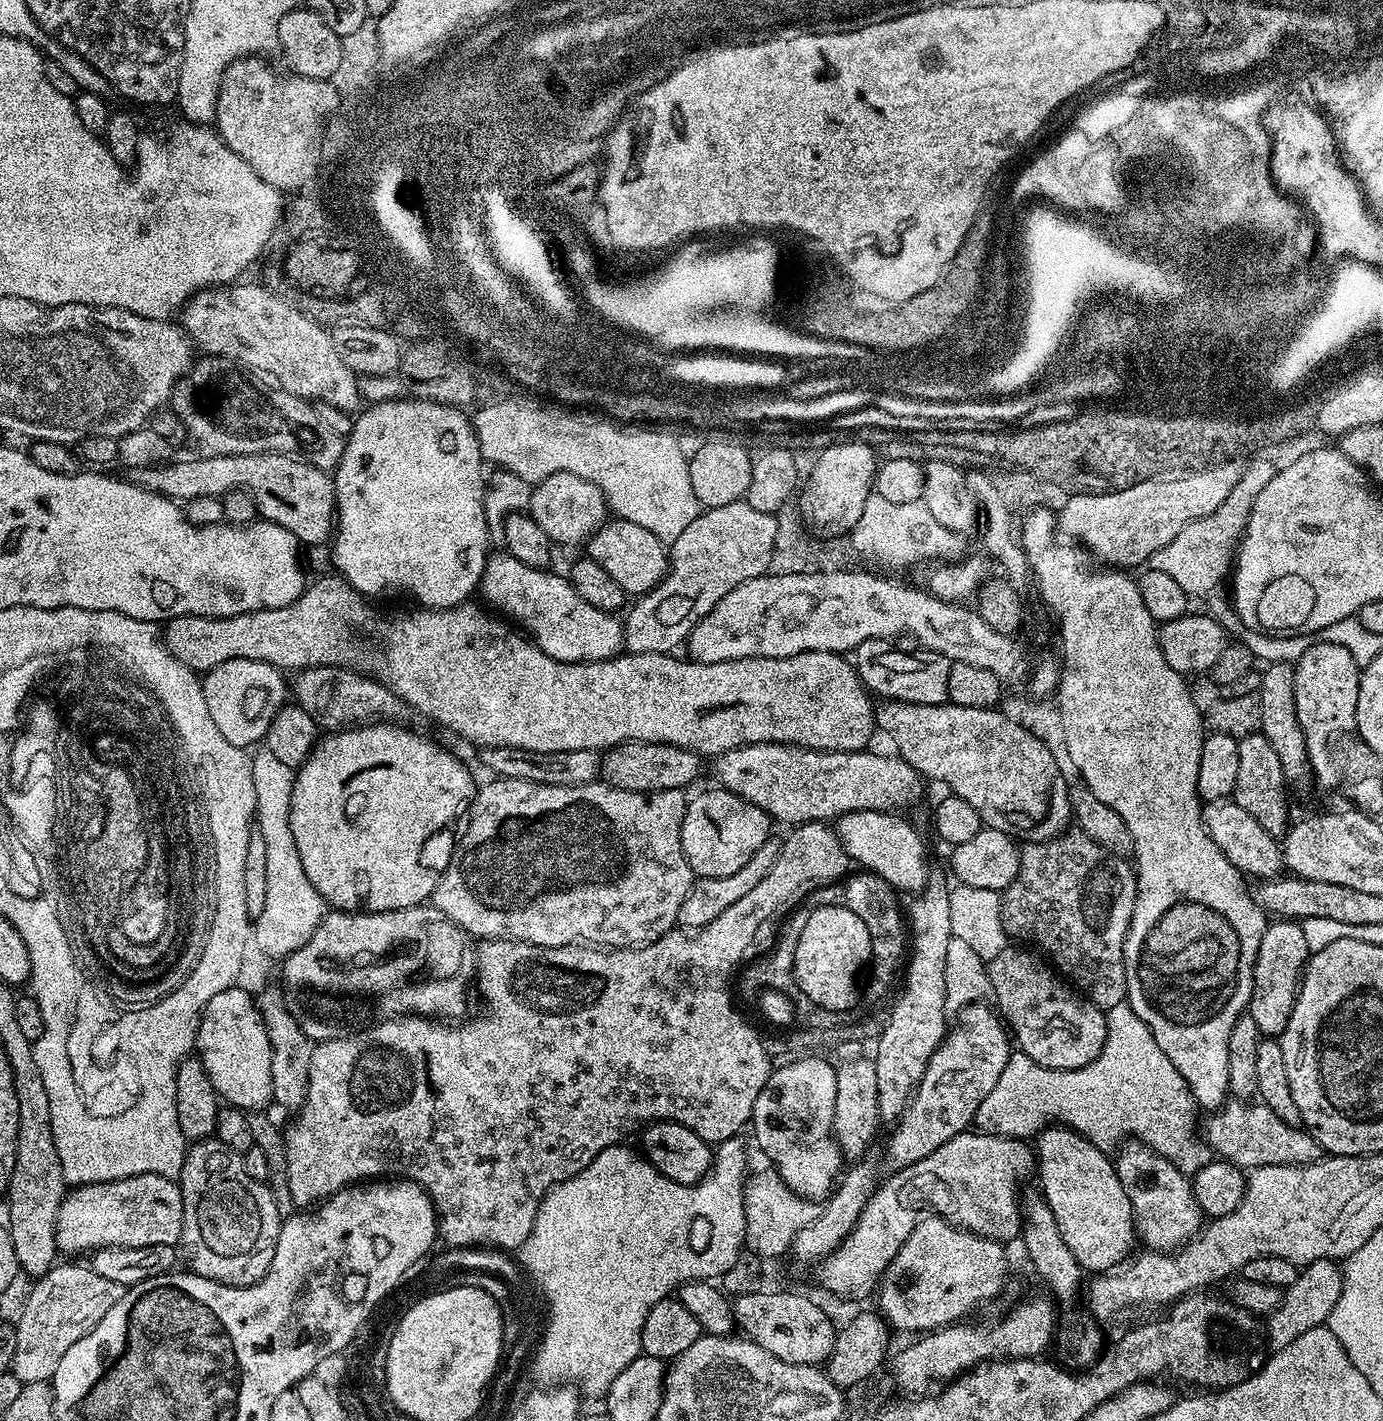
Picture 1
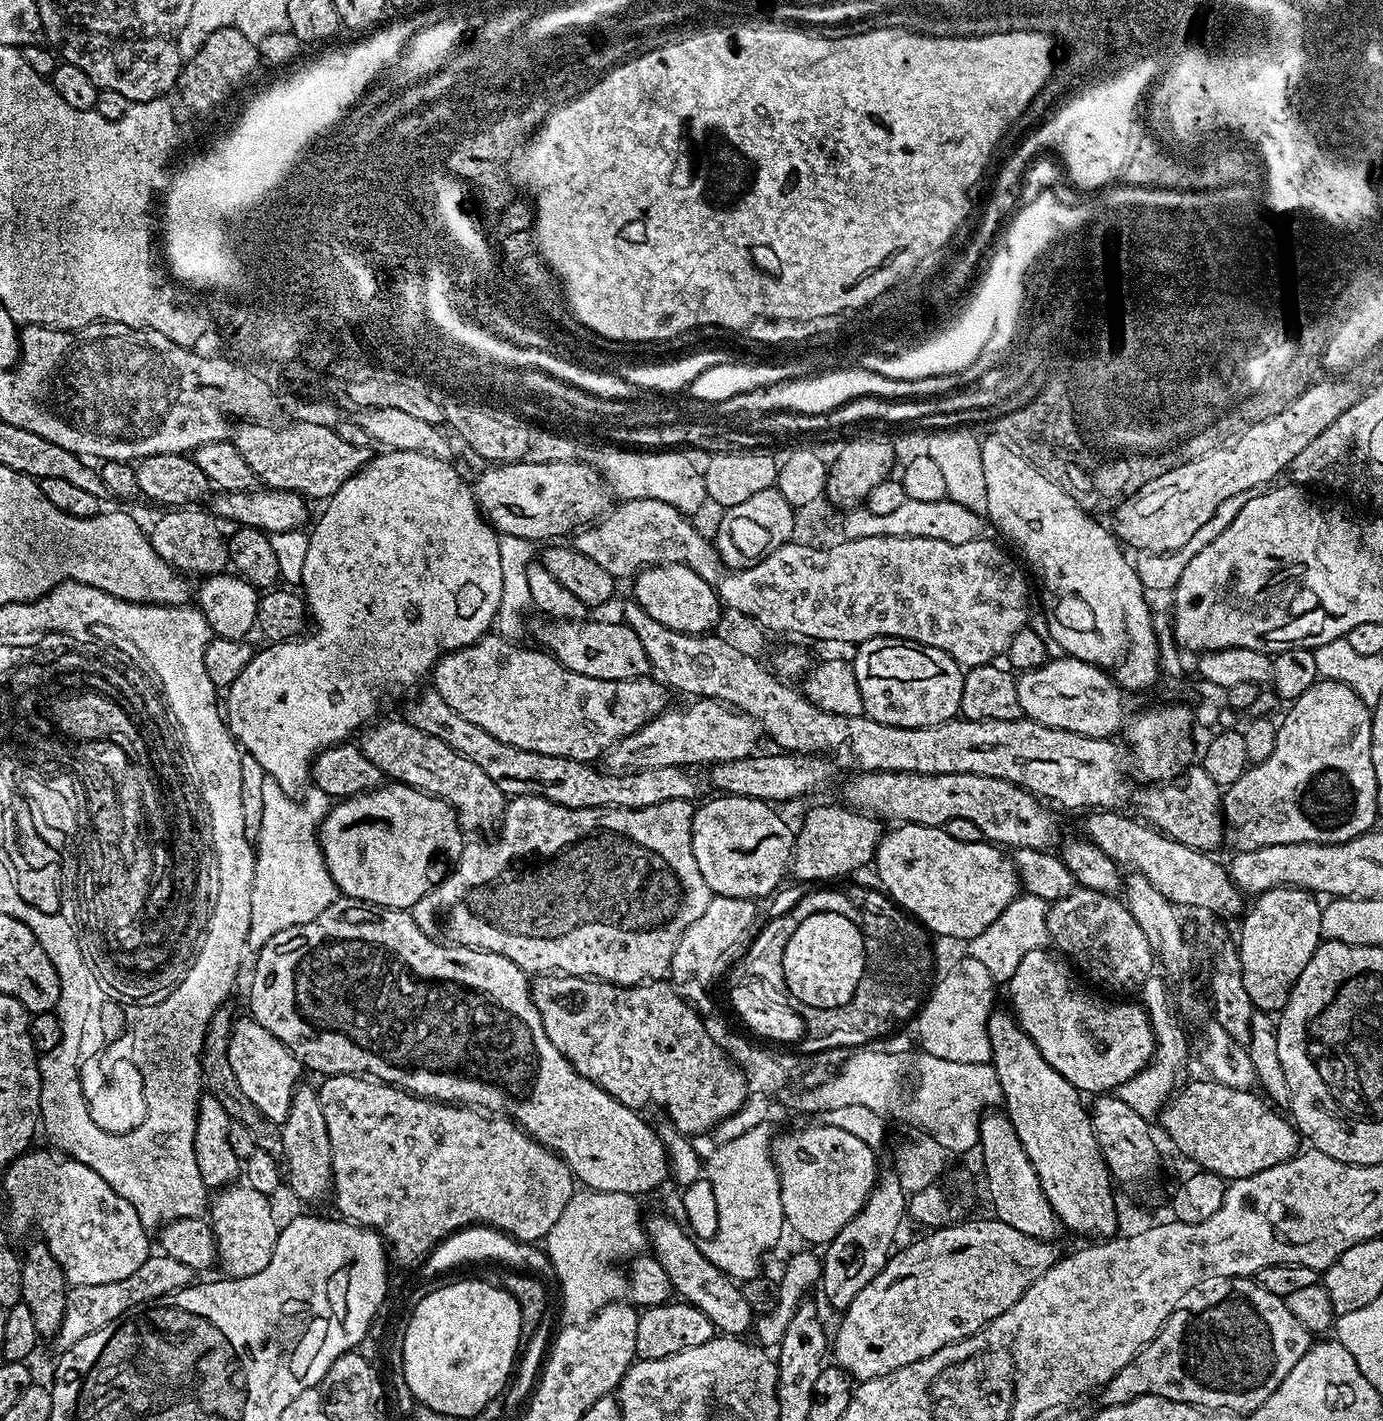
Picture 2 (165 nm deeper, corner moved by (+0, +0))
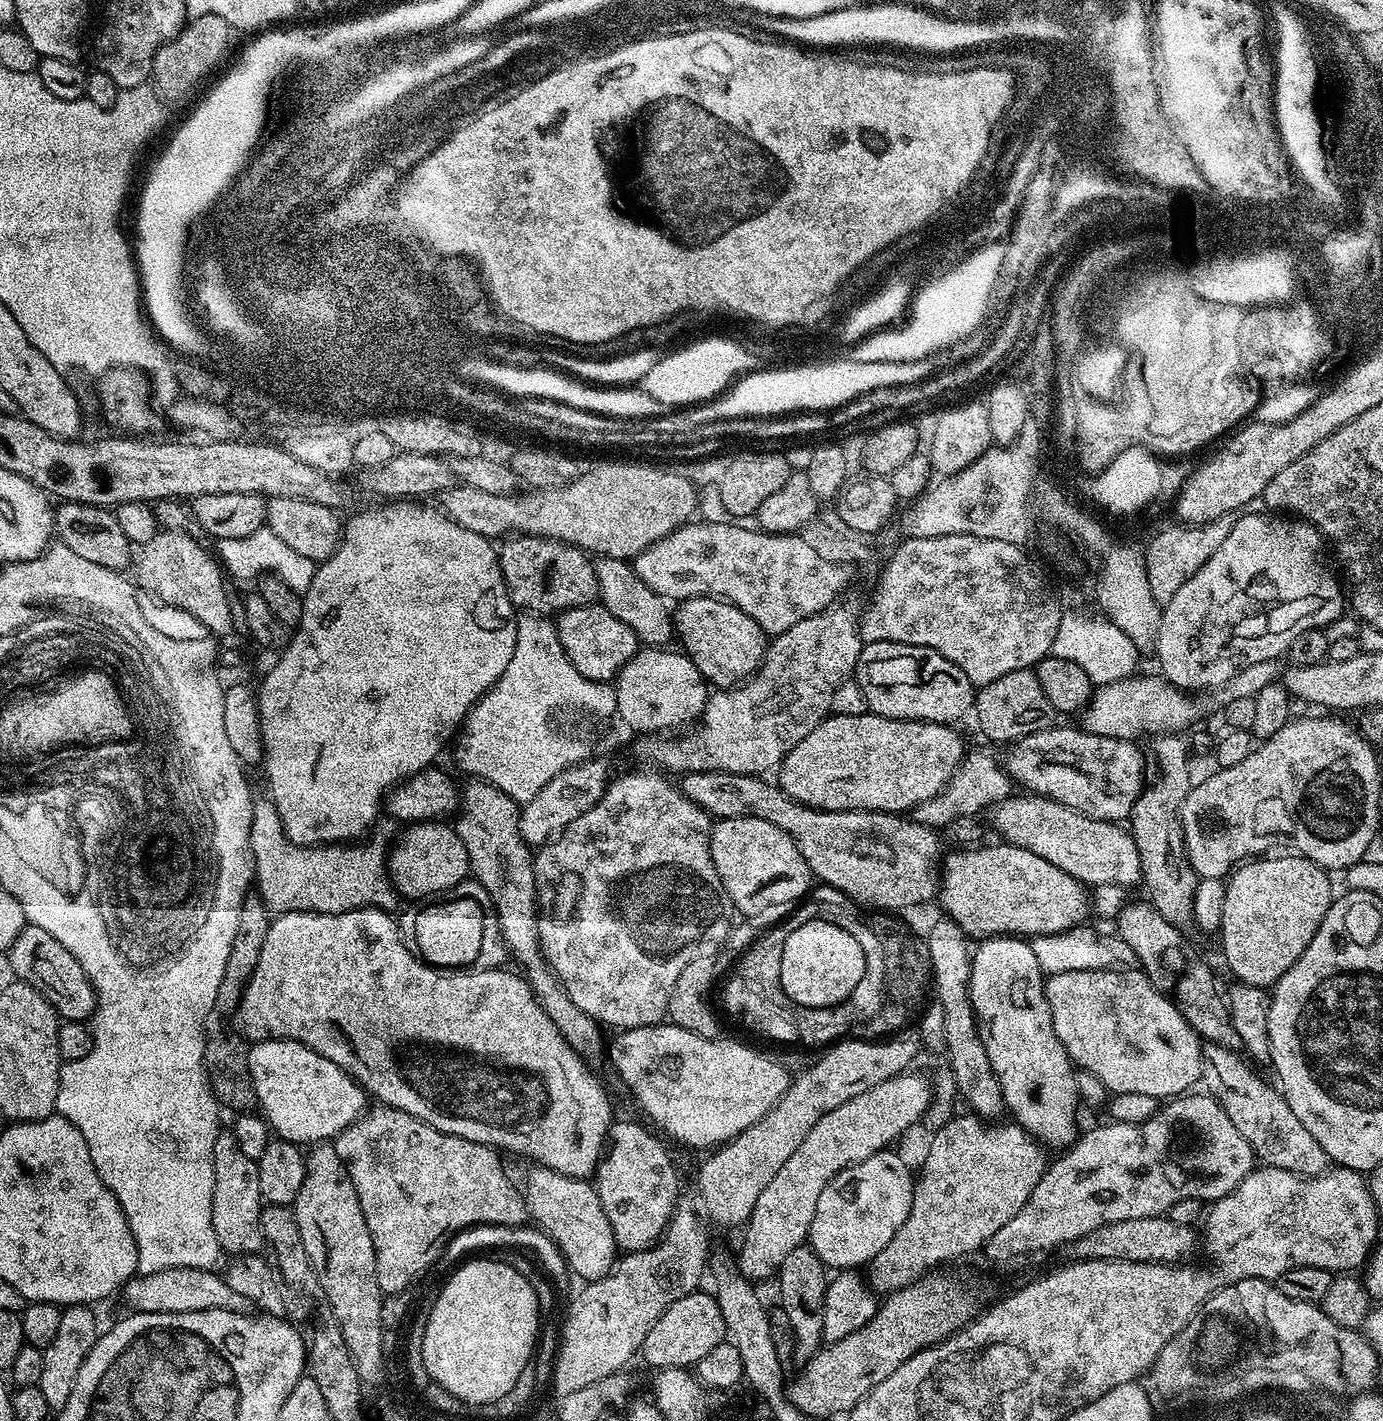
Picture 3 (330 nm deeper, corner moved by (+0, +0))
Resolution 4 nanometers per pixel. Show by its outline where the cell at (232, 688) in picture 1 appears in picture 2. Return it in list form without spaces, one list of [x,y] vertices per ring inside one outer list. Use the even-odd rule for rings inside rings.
[[[388,450],[383,454],[385,456],[380,456],[380,454],[373,455],[372,459],[369,460],[360,471],[355,472],[346,482],[342,482],[342,486],[338,486],[336,493],[334,493],[333,496],[329,496],[326,503],[323,505],[323,508],[325,507],[324,513],[317,518],[316,525],[314,525],[314,520],[314,523],[311,525],[311,528],[313,527],[312,530],[310,528],[310,531],[307,533],[309,546],[307,547],[306,559],[303,560],[300,584],[302,585],[302,595],[308,605],[311,623],[313,625],[316,623],[316,629],[314,629],[312,633],[309,631],[307,634],[301,635],[299,638],[269,643],[267,646],[264,646],[268,648],[262,649],[261,652],[259,649],[259,651],[253,655],[251,662],[246,666],[246,670],[242,670],[242,674],[238,674],[238,678],[234,678],[234,682],[229,684],[226,689],[226,695],[228,695],[228,708],[226,704],[226,723],[228,725],[228,731],[232,733],[232,737],[235,738],[237,744],[240,745],[241,749],[243,749],[247,755],[258,758],[258,763],[261,764],[264,775],[274,777],[282,786],[282,790],[289,794],[303,793],[305,789],[309,787],[312,774],[312,762],[316,759],[317,754],[323,752],[325,748],[333,748],[336,744],[345,743],[345,741],[351,737],[348,736],[351,732],[353,732],[353,734],[359,733],[365,725],[377,719],[378,713],[376,713],[376,711],[379,710],[380,703],[383,702],[384,695],[386,695],[387,692],[396,692],[399,688],[408,688],[411,684],[418,683],[427,672],[429,675],[429,673],[435,669],[437,662],[440,661],[440,657],[443,656],[445,652],[455,652],[456,649],[470,646],[474,642],[478,642],[483,636],[489,635],[490,629],[496,623],[498,606],[502,602],[502,566],[498,559],[498,542],[500,541],[500,536],[496,529],[485,520],[483,512],[481,512],[480,507],[476,504],[476,497],[473,489],[470,487],[469,481],[467,484],[467,482],[460,477],[459,470],[452,465],[453,461],[451,459],[443,460],[442,458],[431,456],[425,452],[396,452]]]

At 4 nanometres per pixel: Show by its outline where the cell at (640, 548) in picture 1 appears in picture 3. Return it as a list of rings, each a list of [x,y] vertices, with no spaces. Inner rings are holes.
[[[692,596],[679,601],[674,608],[674,632],[678,640],[680,636],[679,647],[684,655],[698,666],[705,681],[717,689],[734,688],[747,680],[760,667],[770,643],[750,614],[742,614],[738,606],[714,596]]]

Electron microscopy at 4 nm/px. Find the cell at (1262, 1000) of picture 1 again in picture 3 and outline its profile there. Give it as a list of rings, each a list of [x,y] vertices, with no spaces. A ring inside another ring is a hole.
[[[1269,854],[1239,865],[1227,877],[1218,935],[1224,960],[1239,983],[1271,989],[1298,962],[1332,905],[1328,876],[1304,856]]]

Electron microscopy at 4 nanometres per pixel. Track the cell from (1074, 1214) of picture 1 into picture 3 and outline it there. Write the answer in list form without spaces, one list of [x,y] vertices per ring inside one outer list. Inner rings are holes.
[[[1014,935],[990,936],[981,939],[977,944],[980,945],[977,948],[975,945],[974,951],[970,956],[972,973],[968,979],[968,993],[972,999],[972,1009],[976,1015],[976,1029],[980,1032],[982,1046],[986,1046],[986,1058],[990,1058],[990,1066],[998,1078],[998,1086],[1002,1086],[1002,1098],[1004,1099],[1005,1109],[1010,1113],[1010,1116],[1012,1112],[1011,1119],[1019,1124],[1021,1128],[1025,1128],[1034,1139],[1040,1141],[1045,1149],[1051,1150],[1051,1148],[1056,1148],[1055,1150],[1067,1150],[1078,1139],[1078,1131],[1076,1132],[1076,1111],[1081,1111],[1082,1101],[1078,1094],[1078,1086],[1074,1082],[1074,1074],[1077,1069],[1074,1067],[1072,1059],[1066,1054],[1062,1042],[1058,1042],[1058,1034],[1054,1034],[1054,1022],[1050,1018],[1048,999],[1044,993],[1046,976],[1041,972],[1039,962],[1034,956],[1034,950],[1027,939]]]

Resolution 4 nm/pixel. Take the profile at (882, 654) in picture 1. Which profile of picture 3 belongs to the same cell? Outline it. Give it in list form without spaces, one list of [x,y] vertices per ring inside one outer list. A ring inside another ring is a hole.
[[[874,642],[865,643],[860,649],[860,657],[856,663],[854,673],[856,685],[862,690],[862,694],[868,703],[868,711],[875,716],[885,716],[895,720],[924,720],[928,724],[955,725],[964,715],[971,713],[974,708],[974,685],[954,662],[942,658],[929,648],[922,646],[910,646],[898,642]]]

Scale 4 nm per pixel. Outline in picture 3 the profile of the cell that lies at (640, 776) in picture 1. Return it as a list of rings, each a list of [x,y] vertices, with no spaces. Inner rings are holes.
[[[870,711],[862,714],[842,714],[841,716],[829,714],[821,720],[818,726],[814,726],[814,730],[810,730],[810,734],[806,734],[806,738],[802,738],[802,742],[798,742],[798,746],[794,746],[794,750],[790,750],[790,754],[786,754],[786,758],[778,766],[778,773],[780,772],[778,787],[790,798],[794,798],[806,806],[817,808],[823,812],[858,810],[859,812],[894,812],[904,814],[909,810],[915,810],[919,804],[926,802],[926,798],[934,798],[934,794],[941,792],[950,782],[952,775],[956,773],[956,767],[963,762],[966,755],[966,747],[964,748],[964,740],[955,732],[956,730],[951,724],[928,724],[924,720],[895,720],[885,716],[875,716]]]

